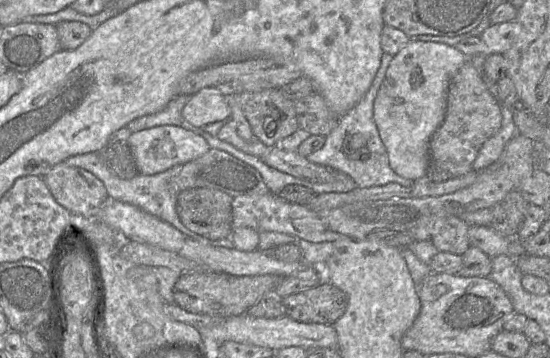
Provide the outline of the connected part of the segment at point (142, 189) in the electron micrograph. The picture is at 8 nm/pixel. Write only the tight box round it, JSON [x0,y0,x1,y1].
[64,152,233,248]

